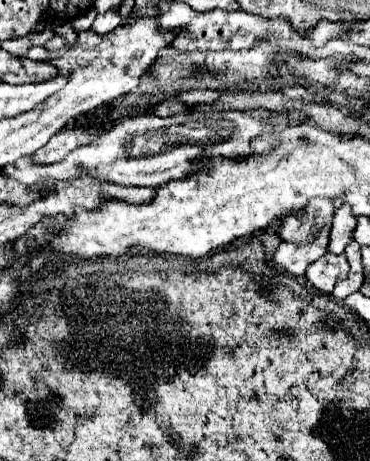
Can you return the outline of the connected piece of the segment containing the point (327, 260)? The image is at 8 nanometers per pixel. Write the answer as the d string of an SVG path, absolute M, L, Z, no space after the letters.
M324 254L318 258L318 262L312 262L306 272L306 280L320 292L332 294L334 284L342 280L348 274L348 262L346 256L334 256L334 254Z

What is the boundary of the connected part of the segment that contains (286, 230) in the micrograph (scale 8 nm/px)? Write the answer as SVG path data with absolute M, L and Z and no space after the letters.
M314 198L308 208L304 210L302 218L296 216L288 216L282 222L280 228L280 238L286 242L294 242L294 244L302 244L302 242L310 242L310 238L314 234L318 234L318 230L322 226L330 226L332 216L334 216L334 202L332 200L324 200L324 198Z

